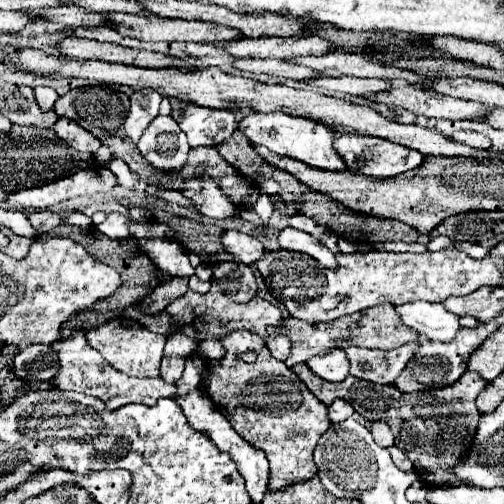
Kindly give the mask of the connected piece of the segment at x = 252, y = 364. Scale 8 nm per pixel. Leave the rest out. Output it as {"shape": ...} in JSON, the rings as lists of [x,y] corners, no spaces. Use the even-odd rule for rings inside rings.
{"shape":[[[237,330],[221,344],[227,354],[205,368],[203,380],[209,378],[211,400],[219,406],[221,414],[227,416],[241,438],[265,452],[271,464],[269,488],[277,490],[289,482],[313,478],[317,474],[313,450],[321,434],[331,426],[327,406],[309,392],[291,368],[269,354],[261,336],[247,330]],[[247,356],[253,356],[253,360]]]}

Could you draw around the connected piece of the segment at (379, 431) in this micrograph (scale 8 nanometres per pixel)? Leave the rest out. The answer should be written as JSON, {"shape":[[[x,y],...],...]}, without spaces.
{"shape":[[[381,420],[379,422],[371,422],[371,434],[373,434],[373,438],[375,438],[375,442],[379,446],[389,448],[389,446],[395,444],[395,436],[393,436],[391,428],[387,426],[387,422],[381,422]]]}

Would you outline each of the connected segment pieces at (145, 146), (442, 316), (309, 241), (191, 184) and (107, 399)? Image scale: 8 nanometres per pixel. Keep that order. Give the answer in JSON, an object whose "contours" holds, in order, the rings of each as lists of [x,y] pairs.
{"contours":[[[[157,116],[137,142],[139,152],[157,170],[179,170],[187,162],[189,142],[173,116]]],[[[417,300],[405,306],[397,306],[397,312],[409,328],[415,328],[421,336],[439,342],[451,342],[463,328],[459,316],[451,314],[437,302]]],[[[285,228],[279,234],[279,244],[285,250],[313,256],[325,268],[337,268],[335,254],[323,242],[319,242],[315,236],[311,236],[307,232],[301,232],[301,230],[295,230],[295,228]]],[[[187,180],[183,186],[183,196],[191,198],[193,204],[199,206],[199,212],[203,216],[221,220],[221,218],[229,218],[235,212],[235,206],[229,202],[229,198],[225,194],[219,192],[217,184],[211,180]]],[[[79,332],[67,340],[57,340],[51,346],[53,346],[53,350],[57,350],[59,362],[61,362],[61,370],[59,370],[57,378],[53,380],[53,384],[61,390],[73,390],[73,392],[97,396],[107,404],[109,410],[117,410],[117,408],[131,404],[131,402],[153,406],[159,398],[175,396],[175,384],[167,384],[161,378],[147,378],[143,382],[139,378],[129,378],[129,376],[121,374],[119,370],[109,366],[105,362],[105,358],[101,358],[101,354],[97,354],[97,350],[93,350],[89,346],[85,336],[79,336]]]]}

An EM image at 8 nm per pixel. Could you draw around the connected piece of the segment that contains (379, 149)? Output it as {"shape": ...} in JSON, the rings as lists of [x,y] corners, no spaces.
{"shape":[[[337,136],[335,138],[335,150],[345,158],[345,164],[349,166],[351,172],[365,174],[365,176],[375,176],[375,178],[391,178],[399,176],[403,172],[409,172],[417,168],[425,156],[417,150],[411,150],[407,146],[397,146],[395,142],[383,140],[383,138],[373,138],[373,136]]]}

